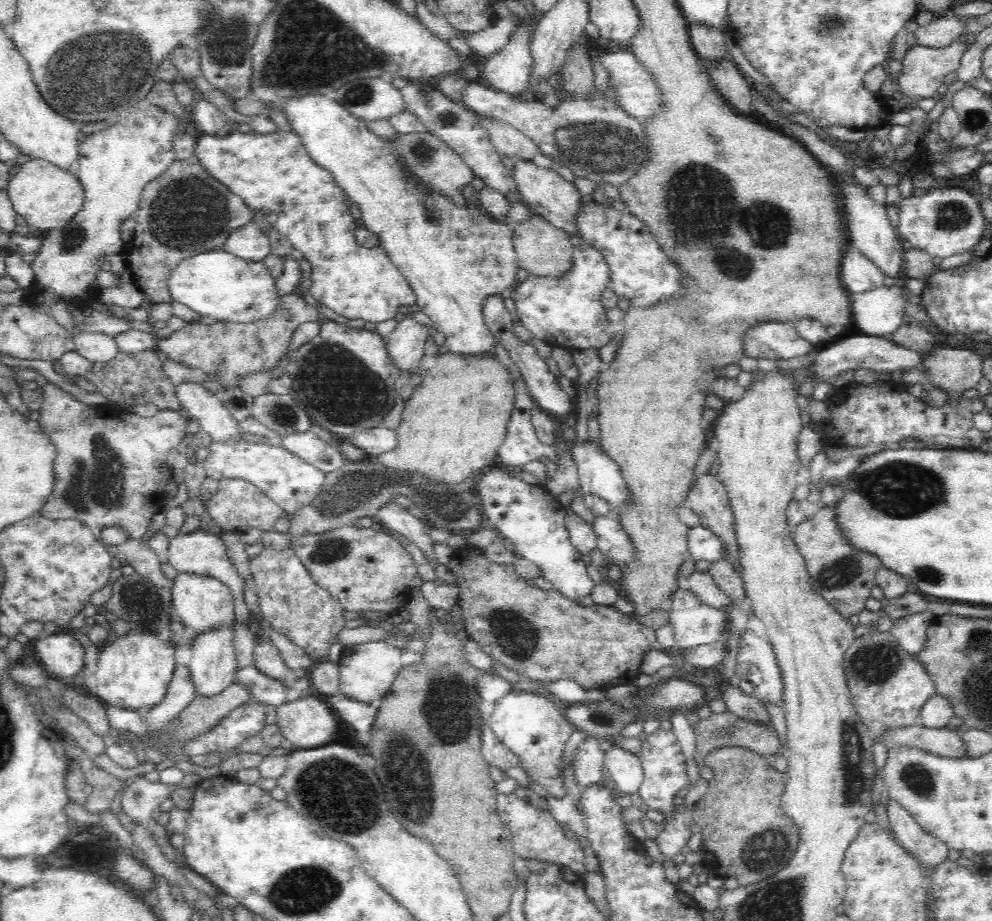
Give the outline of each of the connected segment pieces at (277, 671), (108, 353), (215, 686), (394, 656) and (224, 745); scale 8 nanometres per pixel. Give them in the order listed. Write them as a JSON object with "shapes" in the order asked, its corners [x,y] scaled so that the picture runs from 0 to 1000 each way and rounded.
{"shapes":[[[[269,693],[263,694],[262,698],[257,701],[256,717],[257,724],[264,732],[288,742],[292,749],[299,748],[304,751],[304,756],[310,756],[310,745],[313,745],[310,735],[304,735],[293,727],[280,705]]],[[[77,360],[75,365],[75,382],[93,395],[113,392],[120,384],[116,368],[107,363]]],[[[236,679],[210,683],[189,700],[193,704],[193,716],[189,724],[196,742],[196,757],[218,756],[237,739],[240,723],[236,708]]],[[[388,696],[367,697],[347,702],[341,721],[341,752],[359,762],[380,763],[392,752],[395,740],[406,724],[404,706]]],[[[258,760],[244,763],[228,776],[215,792],[204,796],[199,802],[190,805],[183,811],[183,819],[202,821],[230,817],[239,812],[252,799],[263,797],[267,789],[267,765]]]]}

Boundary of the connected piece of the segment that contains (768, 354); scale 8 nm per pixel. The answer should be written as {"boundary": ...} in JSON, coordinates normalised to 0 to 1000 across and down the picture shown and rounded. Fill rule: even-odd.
{"boundary":[[[768,350],[756,356],[751,366],[751,387],[763,391],[796,391],[815,387],[819,380],[797,350]]]}

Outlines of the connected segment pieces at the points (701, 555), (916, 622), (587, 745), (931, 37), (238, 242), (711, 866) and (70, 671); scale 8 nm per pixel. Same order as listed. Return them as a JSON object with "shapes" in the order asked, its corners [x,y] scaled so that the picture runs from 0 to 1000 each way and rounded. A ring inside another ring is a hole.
{"shapes":[[[[707,569],[694,575],[694,606],[702,610],[714,608],[721,611],[730,607],[732,594],[728,585]]],[[[934,662],[901,674],[896,685],[915,710],[923,712],[933,699],[934,684],[941,674],[941,667]]],[[[593,798],[580,814],[578,823],[579,845],[585,858],[608,848],[607,834],[610,830],[610,817],[601,801]]],[[[956,13],[951,17],[943,17],[933,28],[926,28],[921,36],[923,48],[938,52],[951,53],[959,46],[966,43],[972,35],[972,22],[976,18]]],[[[252,241],[232,252],[224,269],[244,282],[258,284],[272,276],[272,262],[258,242]]],[[[730,810],[713,819],[709,832],[718,834],[715,857],[699,877],[699,894],[708,898],[708,938],[713,946],[727,953],[740,952],[745,962],[767,958],[789,945],[804,919],[804,899],[796,888],[786,888],[786,864],[791,856],[791,841],[775,830],[773,823],[747,810]]],[[[74,685],[37,694],[34,708],[45,732],[59,740],[73,740],[85,724],[85,704],[75,692]]]]}

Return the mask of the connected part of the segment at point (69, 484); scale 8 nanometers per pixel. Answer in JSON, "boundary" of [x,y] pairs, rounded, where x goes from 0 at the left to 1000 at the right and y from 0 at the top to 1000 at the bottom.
{"boundary":[[[48,416],[42,420],[44,436],[35,451],[42,469],[56,485],[57,495],[54,501],[54,536],[48,540],[39,558],[50,564],[82,565],[91,572],[95,582],[101,586],[101,578],[107,571],[119,571],[129,578],[129,585],[119,592],[105,591],[111,604],[119,606],[123,613],[131,613],[136,621],[150,629],[158,637],[172,641],[174,630],[165,624],[161,618],[160,604],[153,598],[151,592],[143,582],[147,580],[153,560],[160,556],[168,541],[167,526],[174,519],[174,510],[167,499],[171,489],[181,484],[181,480],[189,478],[189,458],[179,446],[160,446],[156,452],[143,453],[127,447],[120,452],[109,450],[110,443],[105,443],[105,452],[99,452],[96,442],[80,436],[72,428],[60,420]]]}

